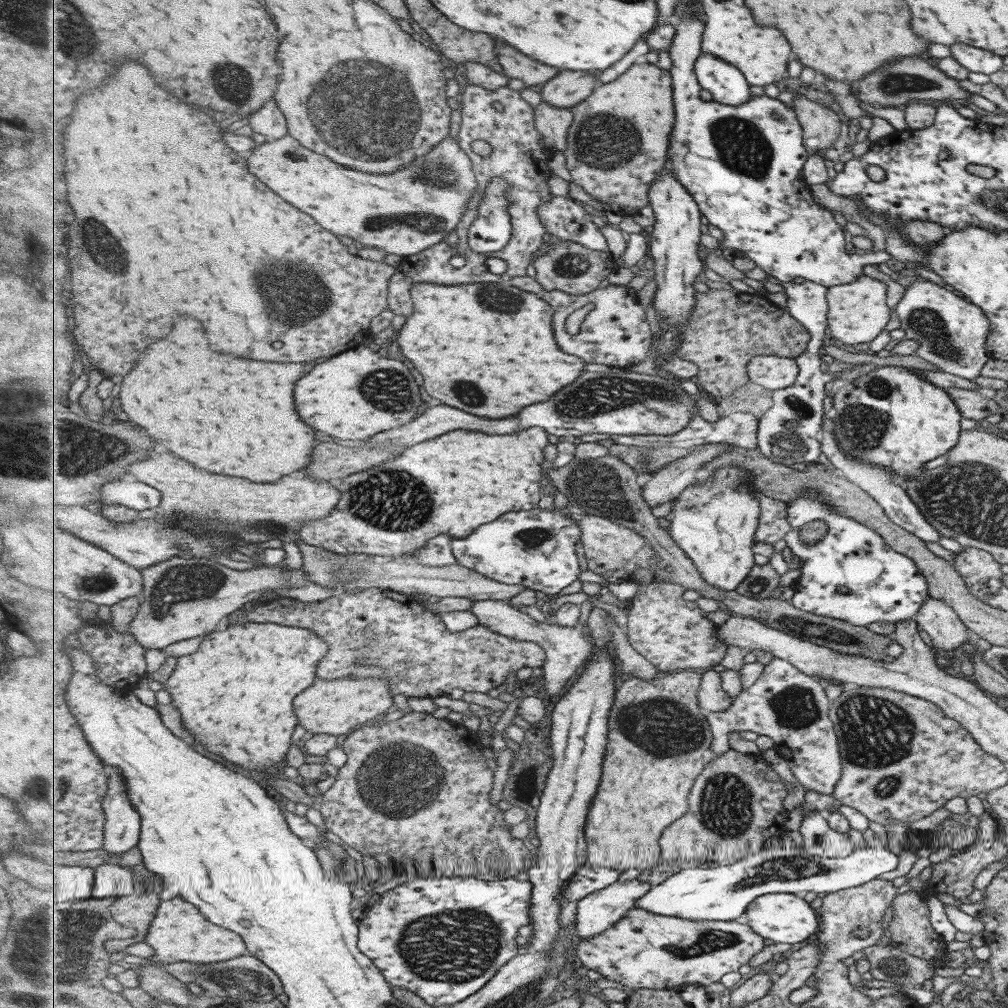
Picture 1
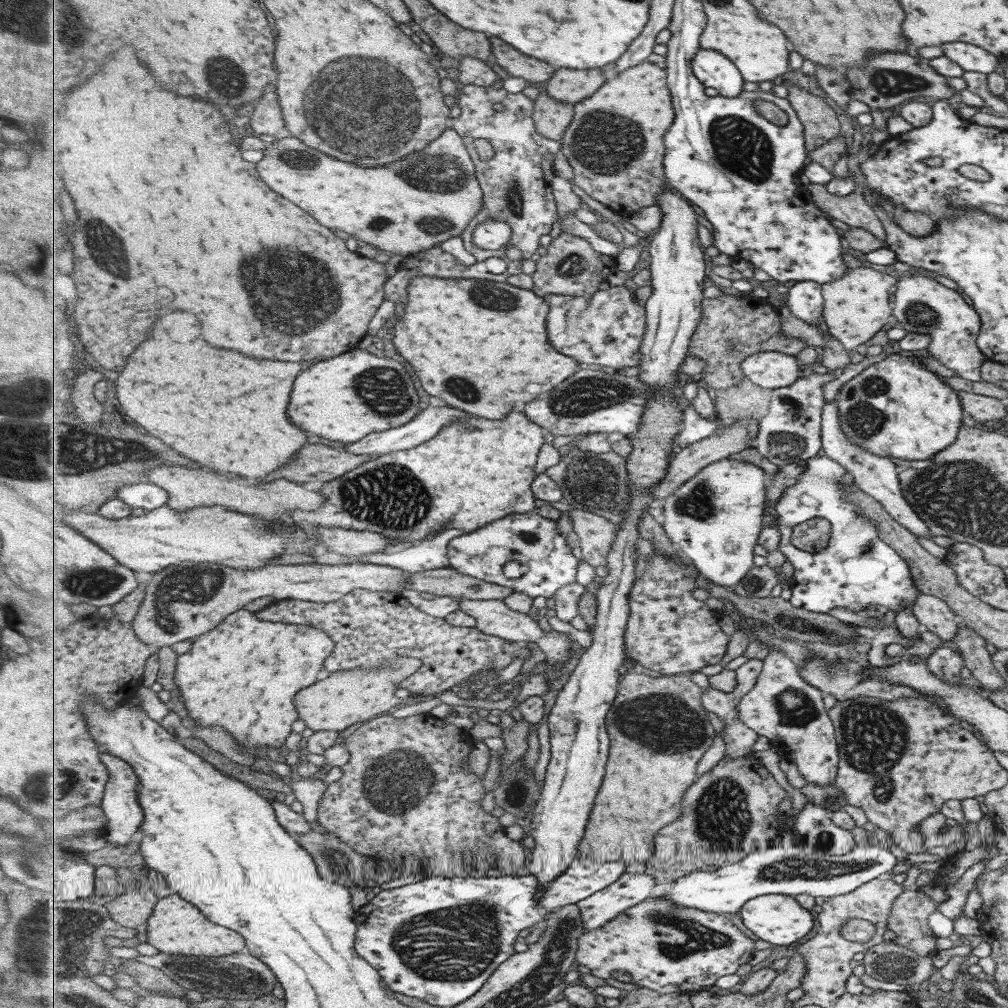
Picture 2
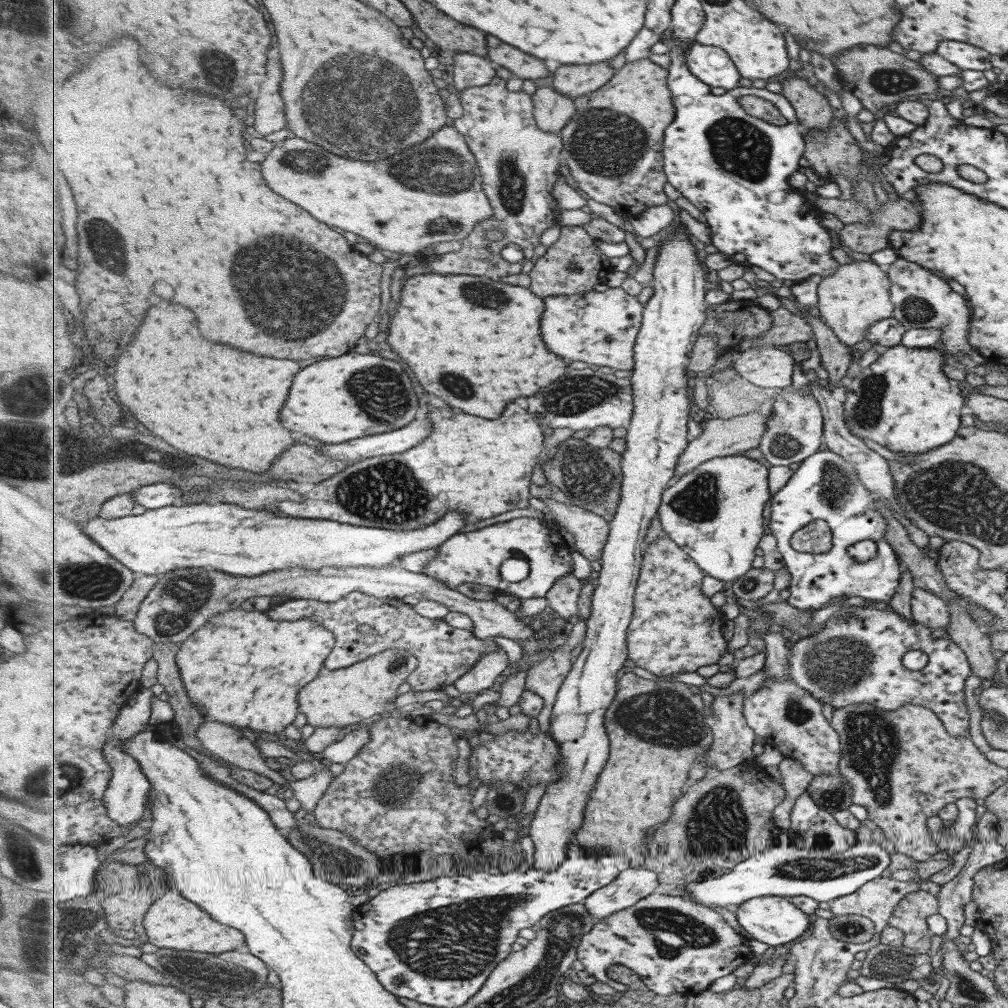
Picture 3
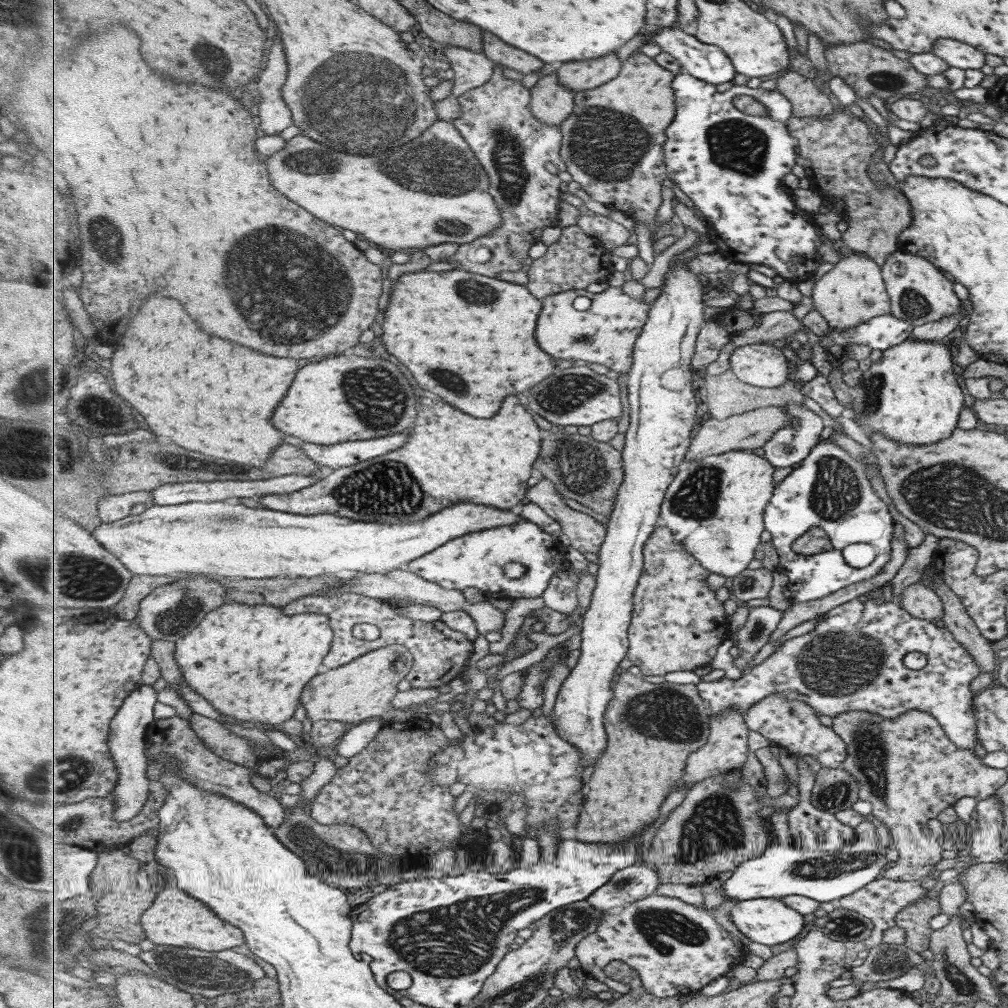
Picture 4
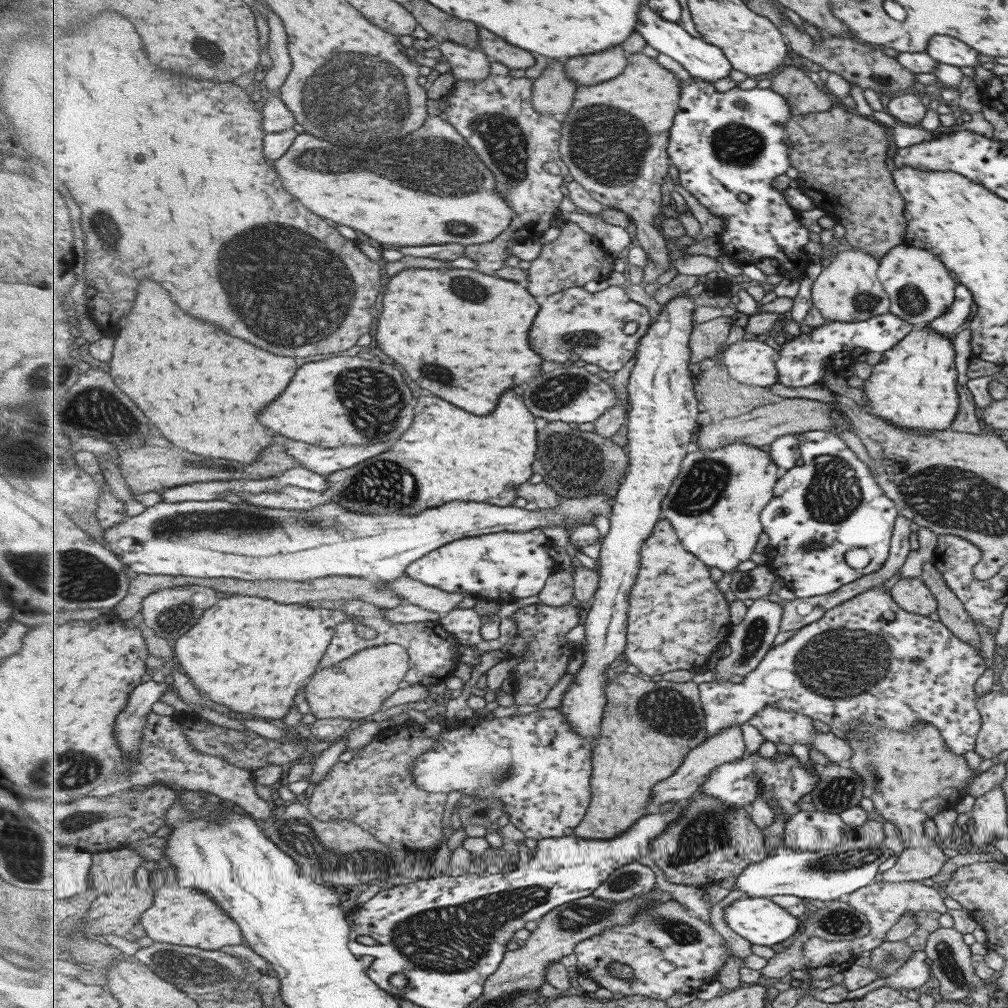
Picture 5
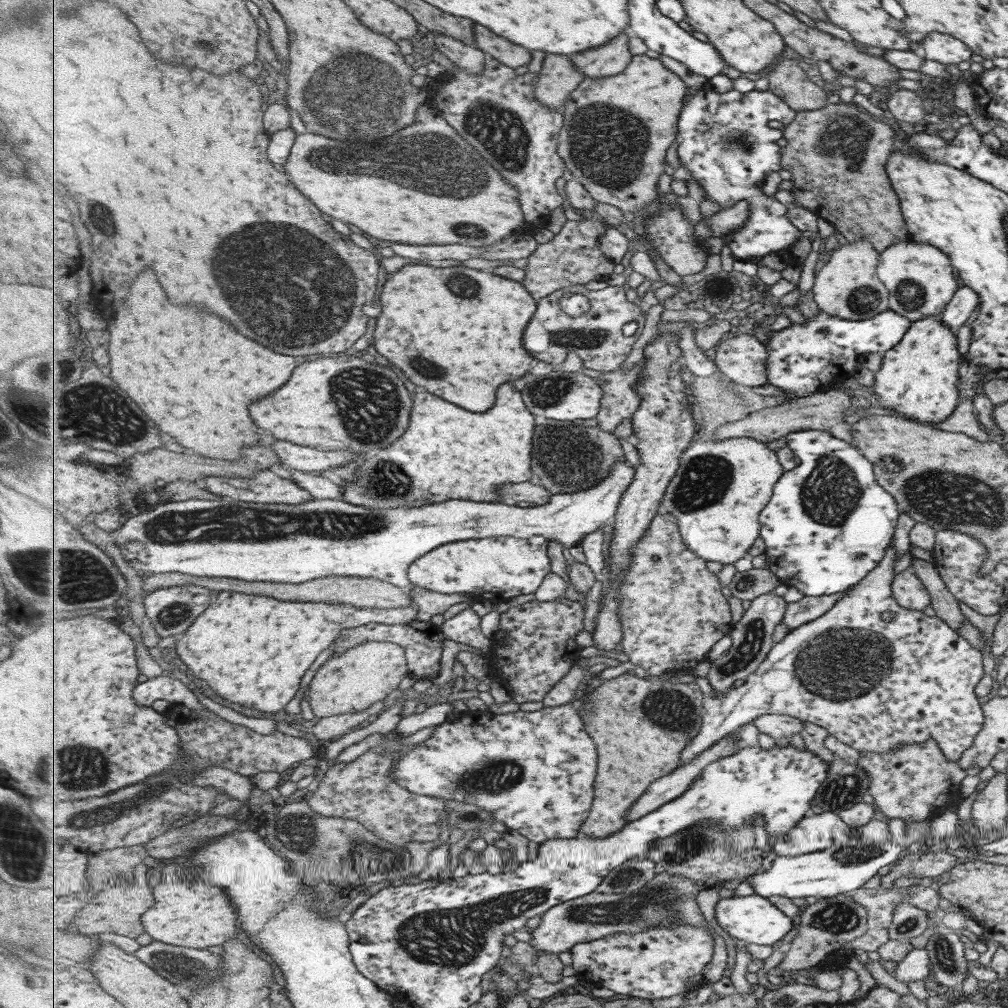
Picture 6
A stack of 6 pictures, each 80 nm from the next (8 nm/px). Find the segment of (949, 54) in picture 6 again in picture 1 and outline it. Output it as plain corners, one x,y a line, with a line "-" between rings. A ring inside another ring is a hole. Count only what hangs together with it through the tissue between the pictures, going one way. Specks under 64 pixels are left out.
955,43
948,46
950,57
956,60
968,72
993,74
1003,64
1002,57
988,50
972,47
968,44

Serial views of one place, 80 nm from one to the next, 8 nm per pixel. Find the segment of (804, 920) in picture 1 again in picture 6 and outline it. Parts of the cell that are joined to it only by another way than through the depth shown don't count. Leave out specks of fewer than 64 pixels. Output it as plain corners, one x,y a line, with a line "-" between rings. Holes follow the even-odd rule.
757,894
722,898
717,902
715,916
716,922
723,930
746,945
773,946
779,940
787,938
793,927
798,926
798,923
793,921
793,917
781,912
777,906
769,902
767,897

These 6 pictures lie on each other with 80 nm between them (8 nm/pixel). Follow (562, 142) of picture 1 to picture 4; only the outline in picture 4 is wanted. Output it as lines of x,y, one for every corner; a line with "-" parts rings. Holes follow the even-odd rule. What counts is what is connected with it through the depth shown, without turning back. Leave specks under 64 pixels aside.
548,69
532,90
532,111
544,123
561,126
575,110
576,93
563,86
557,70

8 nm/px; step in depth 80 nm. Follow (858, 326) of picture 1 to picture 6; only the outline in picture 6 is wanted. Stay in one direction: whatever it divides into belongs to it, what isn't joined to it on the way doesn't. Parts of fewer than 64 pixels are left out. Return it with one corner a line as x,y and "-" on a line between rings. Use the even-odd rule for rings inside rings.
841,240
826,261
814,275
811,290
812,303
819,311
845,320
867,320
888,309
888,290
876,276
878,252
868,240
855,240
851,244

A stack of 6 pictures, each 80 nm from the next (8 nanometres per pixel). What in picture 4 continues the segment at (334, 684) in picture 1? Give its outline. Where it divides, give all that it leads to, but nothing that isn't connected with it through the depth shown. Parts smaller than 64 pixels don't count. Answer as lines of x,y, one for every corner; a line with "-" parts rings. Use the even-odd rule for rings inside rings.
395,643
379,650
368,651
352,663
334,669
323,669
303,692
301,704
311,722
333,720
359,724
368,719
380,718
391,708
391,700
414,667
414,653

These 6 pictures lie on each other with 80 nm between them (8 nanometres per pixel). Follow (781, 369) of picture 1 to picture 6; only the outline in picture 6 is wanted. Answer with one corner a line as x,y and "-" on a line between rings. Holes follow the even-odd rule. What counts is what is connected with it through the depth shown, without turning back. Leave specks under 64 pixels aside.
753,334
725,338
715,348
715,361
721,372
745,386
768,384
769,358
769,347

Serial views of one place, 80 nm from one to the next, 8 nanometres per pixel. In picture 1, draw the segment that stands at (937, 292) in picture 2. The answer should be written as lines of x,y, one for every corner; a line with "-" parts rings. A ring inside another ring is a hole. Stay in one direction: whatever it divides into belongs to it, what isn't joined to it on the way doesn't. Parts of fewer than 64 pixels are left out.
911,282
894,306
894,313
904,332
903,340
913,340
923,346
913,353
947,374
967,380
977,378
985,361
988,320
983,311
955,291
931,282

